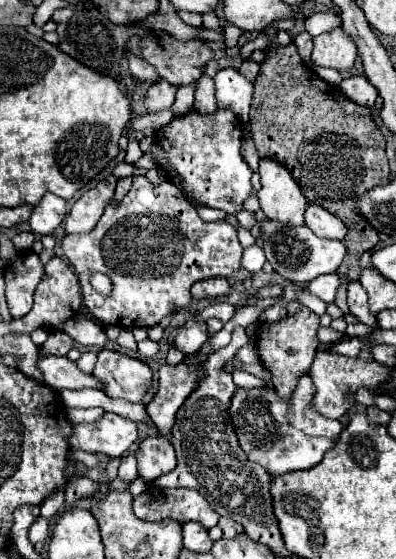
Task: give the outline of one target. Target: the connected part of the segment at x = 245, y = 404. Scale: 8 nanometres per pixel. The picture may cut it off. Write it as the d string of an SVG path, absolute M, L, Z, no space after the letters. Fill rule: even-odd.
M304 375L292 395L290 401L282 401L274 389L252 389L252 391L242 391L238 389L232 405L230 405L230 415L238 433L238 441L244 449L244 453L250 457L250 461L262 465L272 477L290 473L290 471L300 471L300 469L310 469L318 465L324 457L324 453L336 445L342 425L336 419L326 419L322 417L314 407L314 383L308 375ZM282 427L288 427L290 433L282 435Z

